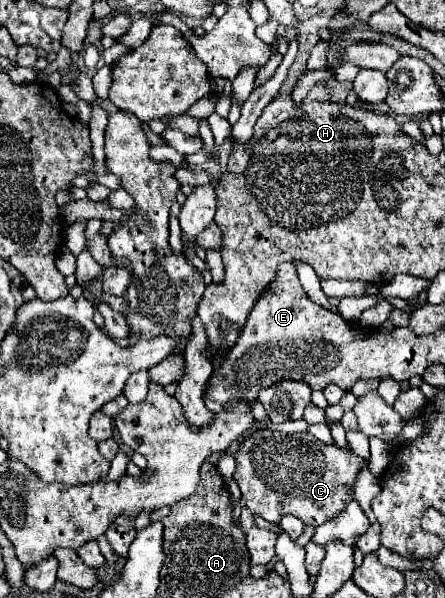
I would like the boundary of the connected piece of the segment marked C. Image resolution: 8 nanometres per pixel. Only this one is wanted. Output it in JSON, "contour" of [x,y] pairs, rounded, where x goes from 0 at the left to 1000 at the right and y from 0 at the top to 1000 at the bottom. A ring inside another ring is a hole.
{"contour":[[[575,719],[548,732],[526,766],[526,803],[544,823],[548,846],[611,876],[625,876],[643,860],[674,866],[688,880],[719,880],[755,866],[791,839],[787,819],[822,779],[796,756],[728,742],[692,722],[638,726],[625,719]]]}

